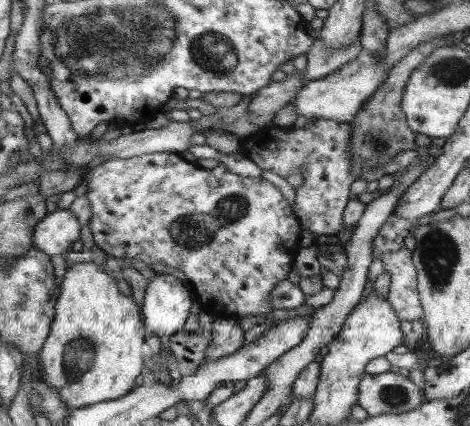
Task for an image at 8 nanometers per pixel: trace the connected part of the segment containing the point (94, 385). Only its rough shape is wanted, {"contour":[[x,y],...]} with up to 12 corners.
{"contour":[[105,265],[70,267],[45,381],[72,409],[143,371],[139,308]]}

